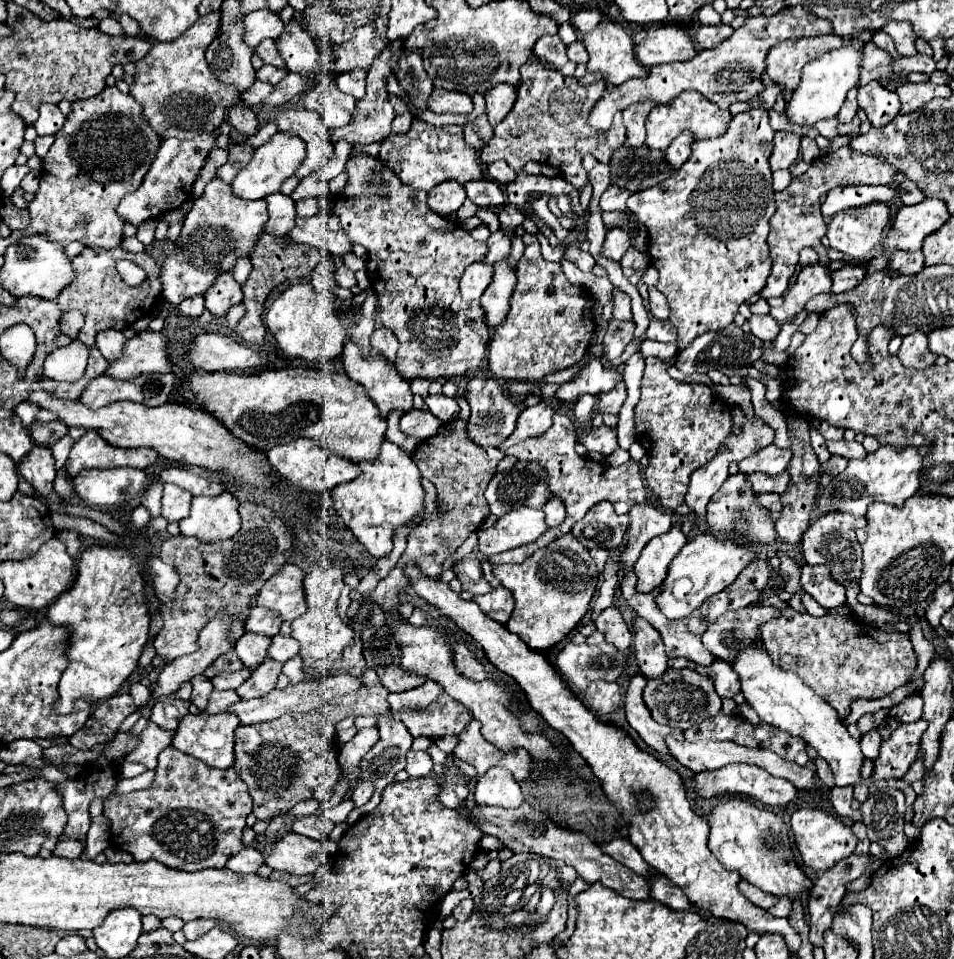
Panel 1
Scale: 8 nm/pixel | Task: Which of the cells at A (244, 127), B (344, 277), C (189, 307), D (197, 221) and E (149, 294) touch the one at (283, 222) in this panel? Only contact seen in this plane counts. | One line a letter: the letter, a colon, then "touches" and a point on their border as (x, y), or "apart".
A: apart
B: apart
C: apart
D: touches (268, 214)
E: apart

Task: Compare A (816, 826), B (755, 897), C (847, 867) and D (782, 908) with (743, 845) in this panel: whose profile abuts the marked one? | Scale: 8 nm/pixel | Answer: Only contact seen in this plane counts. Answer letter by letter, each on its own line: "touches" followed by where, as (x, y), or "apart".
A: touches (791, 837)
B: touches (759, 887)
C: touches (808, 893)
D: touches (786, 897)

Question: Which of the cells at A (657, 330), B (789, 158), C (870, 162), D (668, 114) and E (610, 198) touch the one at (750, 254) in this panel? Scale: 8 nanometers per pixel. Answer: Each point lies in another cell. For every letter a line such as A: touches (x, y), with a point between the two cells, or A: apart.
A: touches (675, 329)
B: touches (771, 153)
C: touches (767, 244)
D: touches (715, 136)
E: touches (627, 201)

